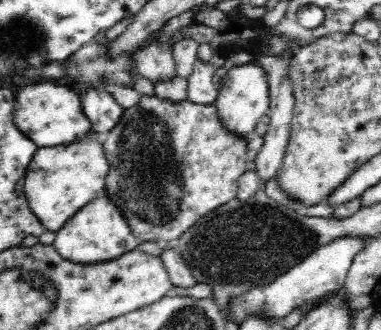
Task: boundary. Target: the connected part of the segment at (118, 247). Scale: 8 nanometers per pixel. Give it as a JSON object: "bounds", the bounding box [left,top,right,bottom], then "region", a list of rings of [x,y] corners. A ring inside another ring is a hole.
{"bounds":[53,192,139,266],"region":[[[101,192],[95,200],[88,202],[80,211],[77,211],[65,226],[57,231],[53,242],[54,248],[64,260],[84,266],[117,260],[137,248],[139,244],[138,238],[131,233],[125,217],[105,192]]]}

